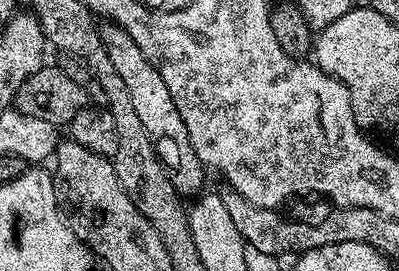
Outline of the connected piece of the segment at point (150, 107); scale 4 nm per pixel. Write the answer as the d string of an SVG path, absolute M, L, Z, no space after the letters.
M115 24L100 26L100 39L106 48L106 56L110 56L114 68L122 75L130 101L138 111L142 128L146 128L146 136L156 144L156 151L162 164L168 169L170 180L177 194L181 196L196 196L205 189L204 174L206 167L198 160L198 152L194 152L194 144L190 144L190 136L186 132L186 124L182 124L182 116L178 116L178 108L174 108L174 96L170 96L170 88L166 88L166 80L162 80L162 72L146 60L142 48L134 44L130 32Z

